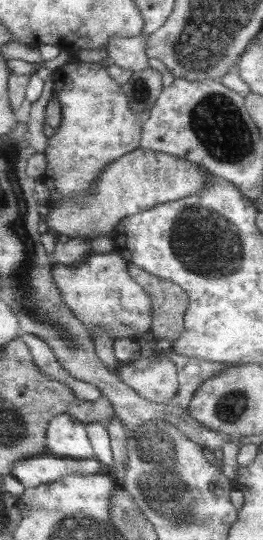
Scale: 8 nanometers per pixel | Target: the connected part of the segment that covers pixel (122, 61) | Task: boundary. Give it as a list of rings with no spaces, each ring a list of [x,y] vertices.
[[[112,35],[108,40],[107,52],[110,63],[119,68],[141,71],[149,67],[148,58],[145,55],[147,43],[146,35],[135,37],[121,37]]]

